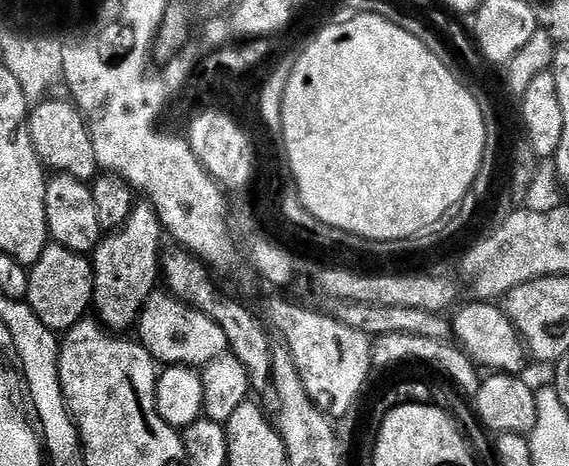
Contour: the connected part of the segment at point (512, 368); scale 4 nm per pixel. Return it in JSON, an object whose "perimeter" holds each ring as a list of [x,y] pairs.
{"perimeter":[[[495,301],[470,302],[464,307],[456,306],[455,316],[450,316],[449,322],[454,342],[462,347],[468,358],[480,368],[488,367],[486,369],[488,372],[522,376],[527,363],[529,364],[529,352],[523,346],[518,332],[502,311],[500,304]]]}

